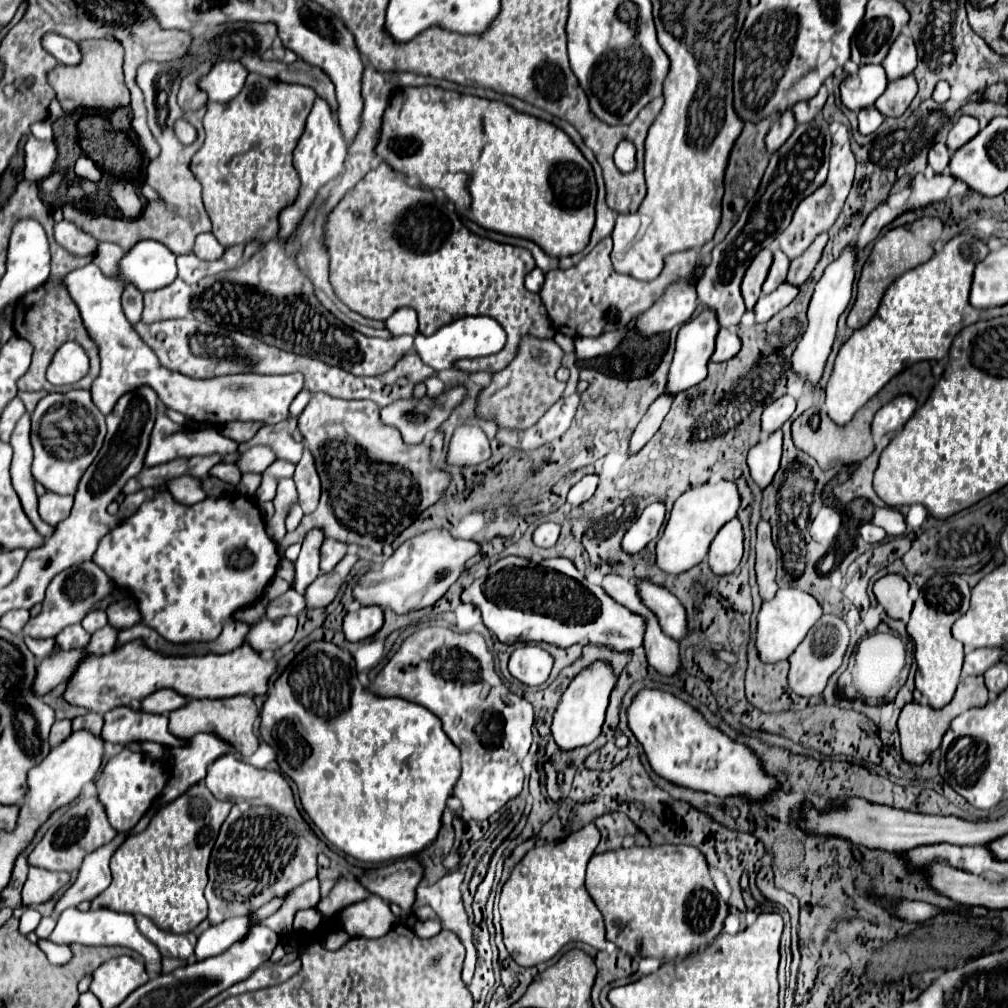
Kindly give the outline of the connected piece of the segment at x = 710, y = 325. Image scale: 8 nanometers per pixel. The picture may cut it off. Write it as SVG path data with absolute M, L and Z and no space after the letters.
M705 308L699 316L691 318L687 324L681 326L679 334L677 334L677 350L675 350L675 358L671 364L671 372L669 372L669 384L667 390L673 394L683 392L685 388L691 388L695 384L699 384L701 380L705 380L707 376L707 362L715 350L715 336L719 332L719 322L717 322L717 314L709 308Z

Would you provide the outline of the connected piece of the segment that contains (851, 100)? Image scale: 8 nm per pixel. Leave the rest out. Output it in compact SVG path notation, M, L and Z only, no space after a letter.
M861 66L857 74L847 76L841 84L841 100L849 110L861 110L875 104L885 92L887 76L883 66Z

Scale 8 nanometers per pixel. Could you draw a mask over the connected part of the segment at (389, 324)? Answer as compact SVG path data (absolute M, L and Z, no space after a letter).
M399 308L393 316L389 316L385 320L385 328L393 334L393 336L415 336L417 334L417 312L413 312L411 308Z

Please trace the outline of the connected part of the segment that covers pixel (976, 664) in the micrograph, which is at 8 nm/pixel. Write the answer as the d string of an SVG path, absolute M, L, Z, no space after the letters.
M977 648L969 654L965 654L963 664L963 676L977 676L983 674L987 668L997 664L1003 656L1003 648Z

